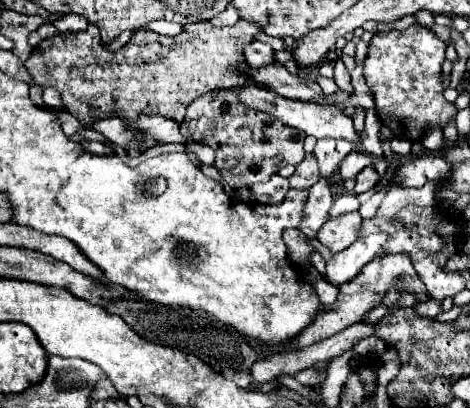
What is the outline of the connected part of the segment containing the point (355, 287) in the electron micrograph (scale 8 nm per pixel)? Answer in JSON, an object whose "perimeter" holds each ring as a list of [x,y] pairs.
{"perimeter":[[[385,254],[385,256],[377,256],[375,260],[371,260],[371,264],[365,264],[363,266],[363,272],[359,276],[355,276],[353,280],[349,280],[347,284],[343,284],[339,288],[339,298],[337,298],[337,302],[333,306],[319,310],[319,316],[315,318],[315,324],[311,328],[307,328],[307,332],[303,332],[303,336],[299,336],[299,344],[303,344],[303,348],[305,348],[309,344],[315,344],[319,340],[325,340],[325,338],[341,332],[343,328],[359,322],[365,316],[367,310],[371,310],[377,304],[381,304],[383,294],[391,286],[395,286],[393,284],[395,276],[401,276],[403,290],[415,294],[421,302],[425,302],[429,298],[427,292],[423,292],[423,282],[417,278],[417,272],[415,272],[409,256],[405,256],[405,254]]]}

